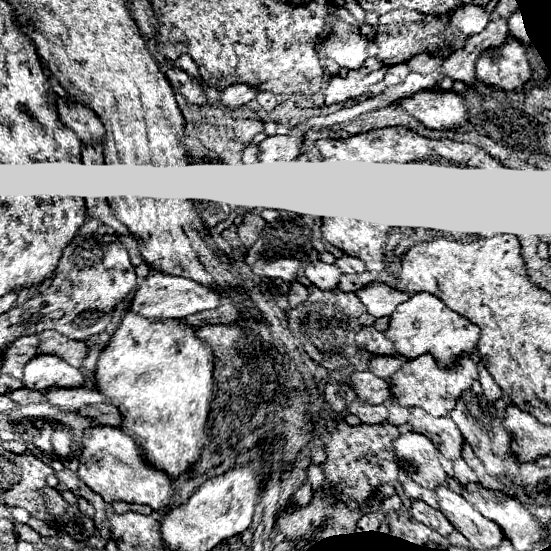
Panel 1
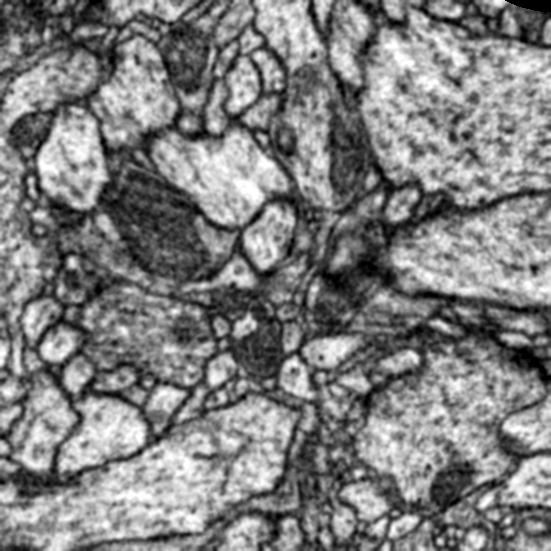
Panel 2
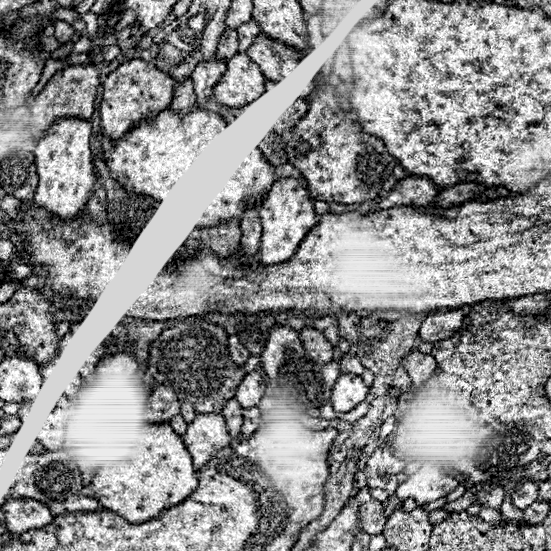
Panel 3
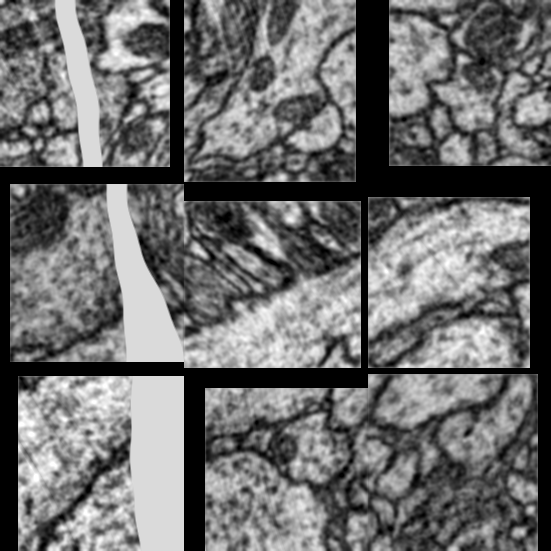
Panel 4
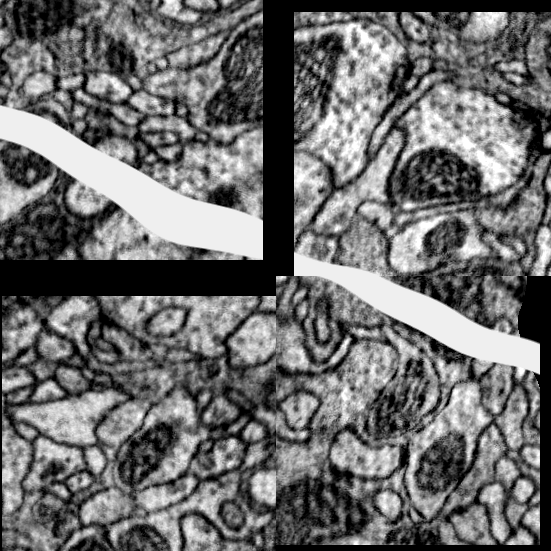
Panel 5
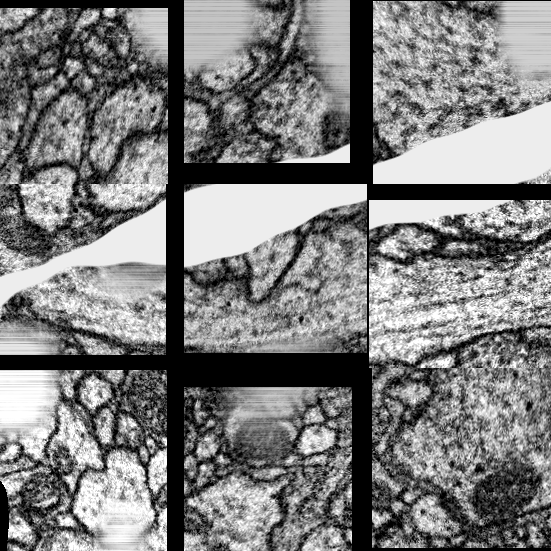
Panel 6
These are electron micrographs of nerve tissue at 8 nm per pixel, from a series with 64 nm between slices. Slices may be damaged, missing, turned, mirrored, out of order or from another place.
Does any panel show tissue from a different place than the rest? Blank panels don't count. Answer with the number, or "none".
5

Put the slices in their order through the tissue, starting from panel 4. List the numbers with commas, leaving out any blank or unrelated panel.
4, 6, 3, 1, 2

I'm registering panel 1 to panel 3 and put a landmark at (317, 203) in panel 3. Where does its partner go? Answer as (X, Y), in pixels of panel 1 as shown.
(138, 277)

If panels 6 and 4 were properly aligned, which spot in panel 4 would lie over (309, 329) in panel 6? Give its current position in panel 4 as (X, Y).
(284, 322)

